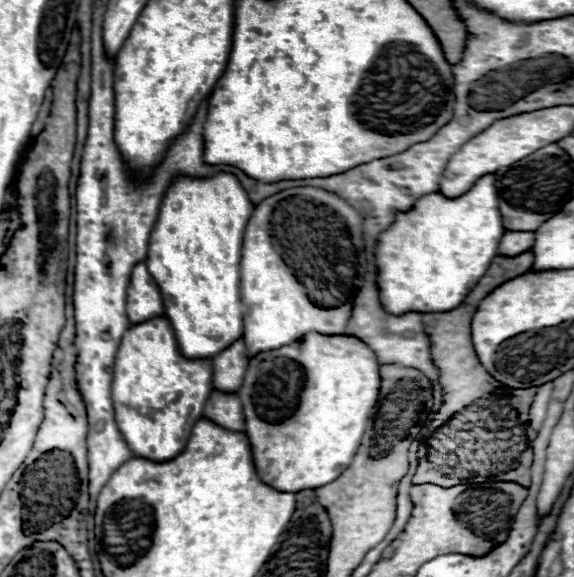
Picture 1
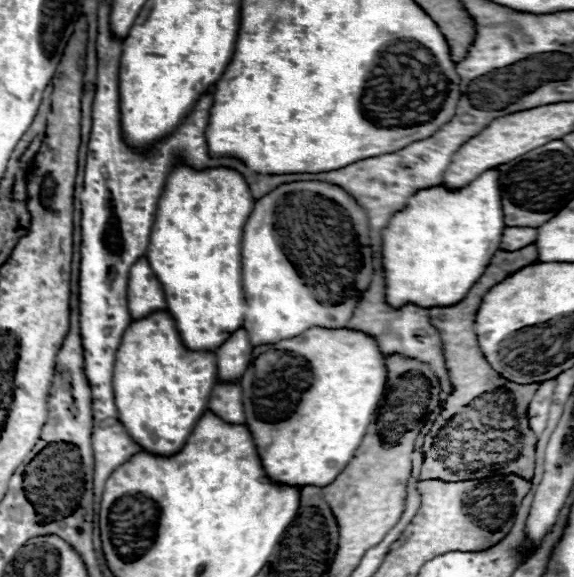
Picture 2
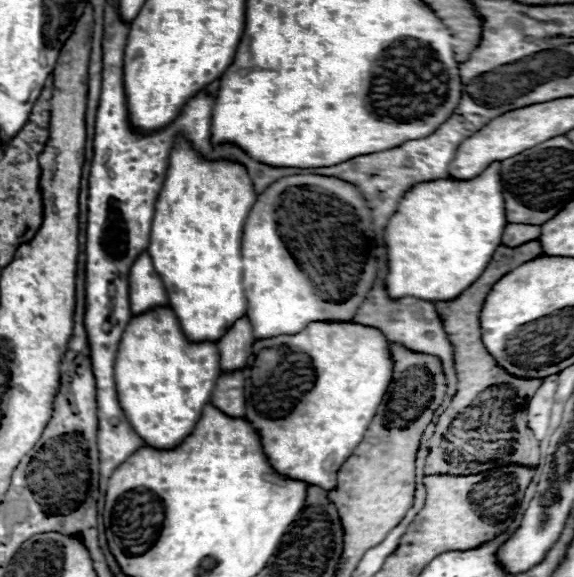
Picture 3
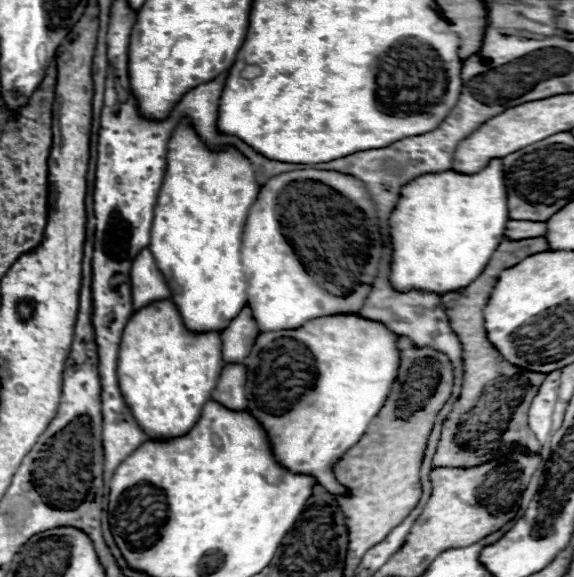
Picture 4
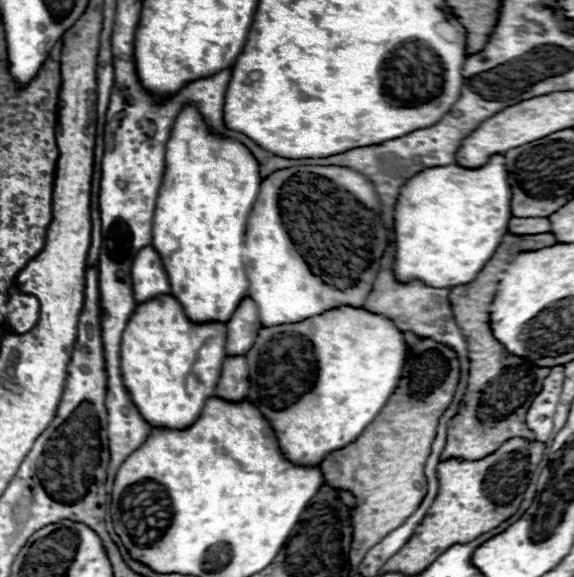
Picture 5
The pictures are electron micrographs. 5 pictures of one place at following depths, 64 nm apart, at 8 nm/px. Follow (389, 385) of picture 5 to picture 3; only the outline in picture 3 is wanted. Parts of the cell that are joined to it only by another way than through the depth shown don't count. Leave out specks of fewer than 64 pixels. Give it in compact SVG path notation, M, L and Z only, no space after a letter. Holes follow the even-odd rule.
M312 322L312 324L308 324L308 328L304 328L298 334L280 334L280 336L256 340L256 344L252 346L252 356L248 356L248 362L246 362L246 370L250 370L250 380L246 380L246 390L244 390L246 392L246 418L260 432L262 448L264 448L270 464L284 476L304 480L308 484L320 484L320 488L324 488L324 490L334 490L336 488L338 468L352 454L356 444L360 444L368 424L372 422L372 416L376 414L376 410L380 406L380 400L384 398L384 392L388 390L388 384L392 380L392 368L394 368L394 360L390 356L390 344L388 344L386 336L378 328L364 326L364 324L354 324L354 322Z

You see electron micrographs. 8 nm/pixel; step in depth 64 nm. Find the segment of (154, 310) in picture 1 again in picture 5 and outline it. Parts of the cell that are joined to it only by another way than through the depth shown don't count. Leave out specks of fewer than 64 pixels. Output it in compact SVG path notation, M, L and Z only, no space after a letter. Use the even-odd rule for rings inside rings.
M144 246L132 262L132 288L136 302L146 302L158 294L170 292L170 282L160 254L152 246Z

